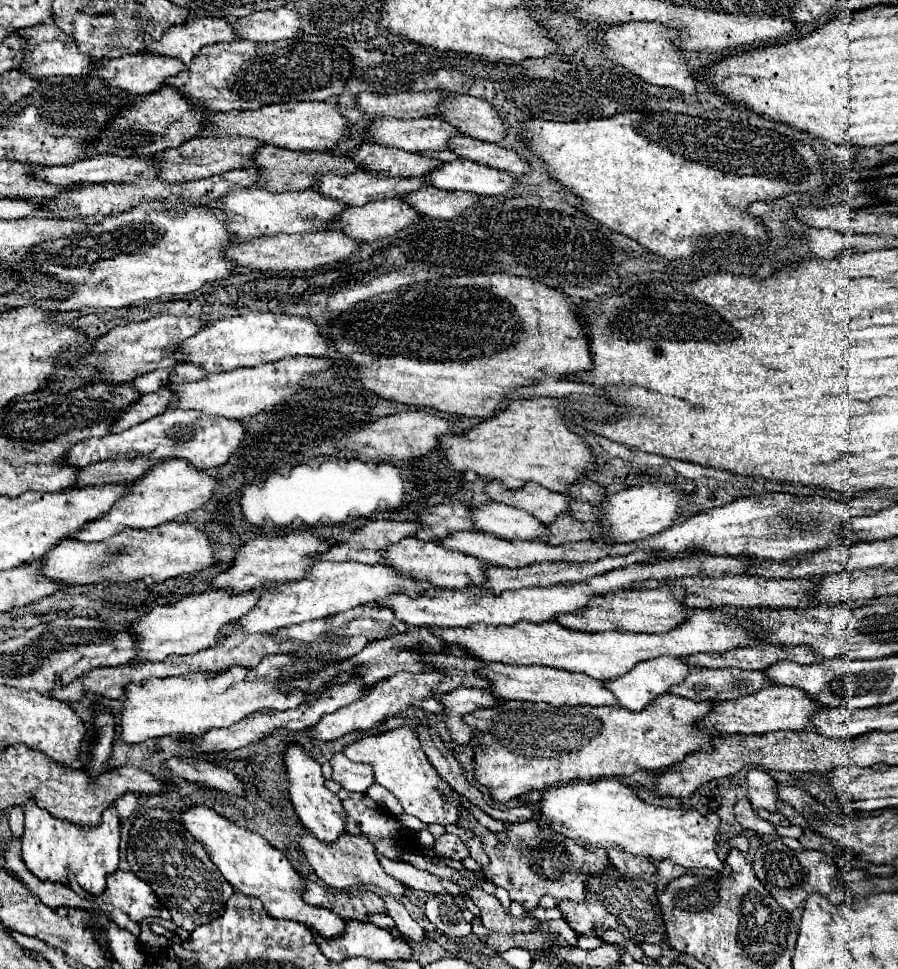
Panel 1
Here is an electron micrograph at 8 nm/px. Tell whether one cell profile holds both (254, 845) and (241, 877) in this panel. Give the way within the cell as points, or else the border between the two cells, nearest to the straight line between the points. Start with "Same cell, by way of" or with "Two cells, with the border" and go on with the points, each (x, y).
Same cell, by way of (249, 871)

